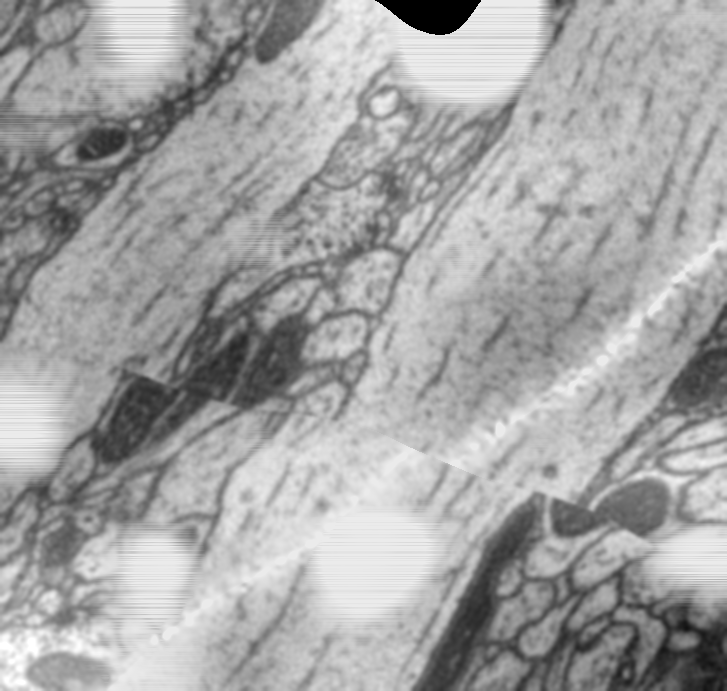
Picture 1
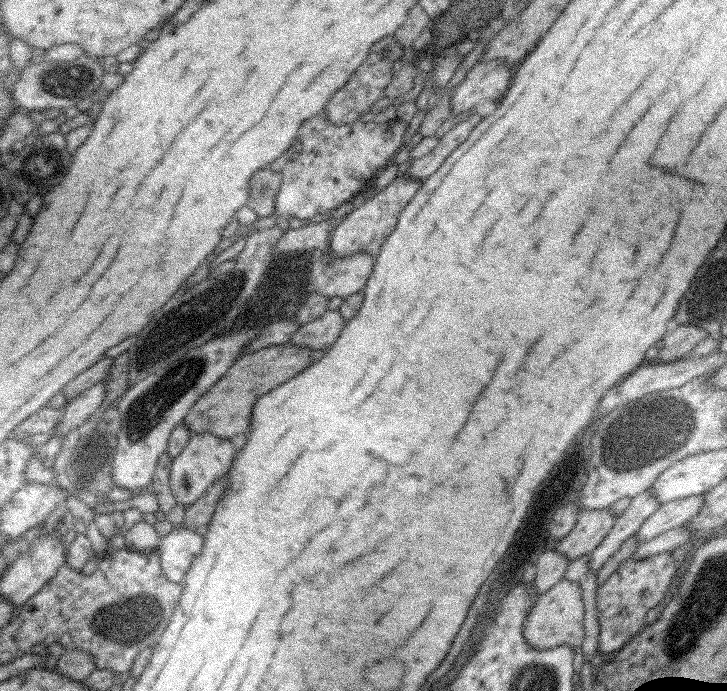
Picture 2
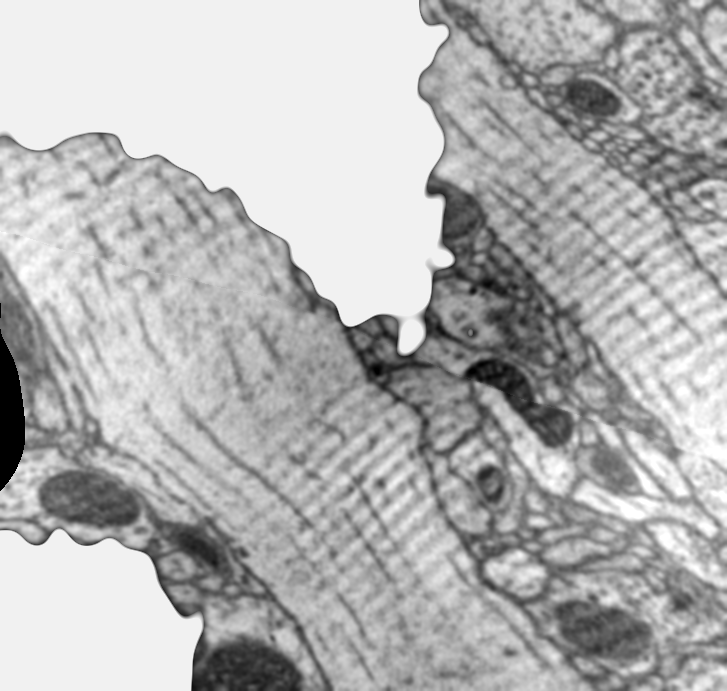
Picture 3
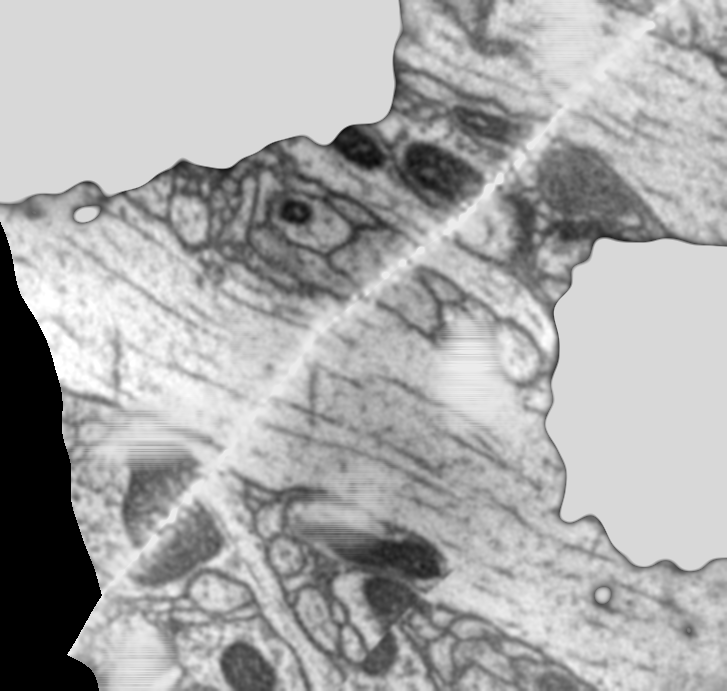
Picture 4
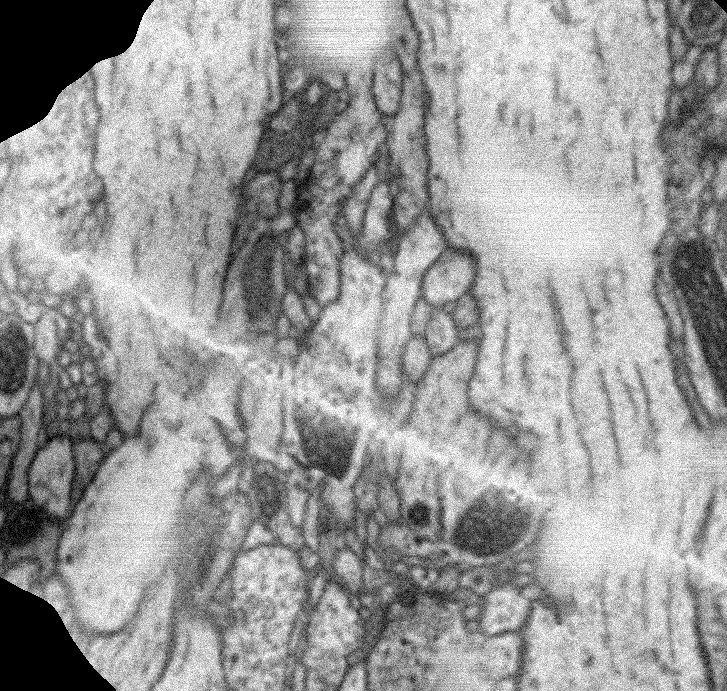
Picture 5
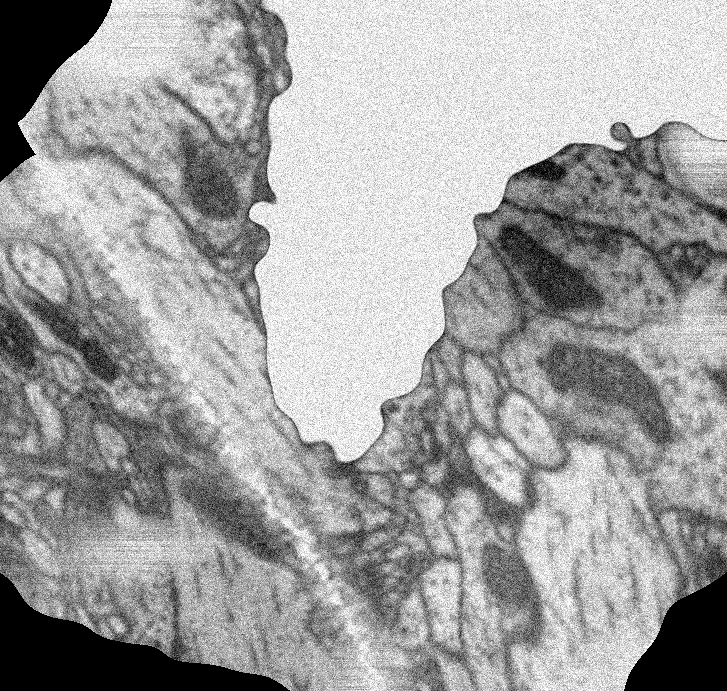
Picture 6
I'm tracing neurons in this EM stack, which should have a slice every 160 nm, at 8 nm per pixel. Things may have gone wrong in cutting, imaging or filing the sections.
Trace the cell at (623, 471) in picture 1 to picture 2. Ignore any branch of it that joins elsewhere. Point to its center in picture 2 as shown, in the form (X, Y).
(679, 344)

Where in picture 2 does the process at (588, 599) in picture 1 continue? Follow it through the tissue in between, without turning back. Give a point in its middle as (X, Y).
(674, 515)

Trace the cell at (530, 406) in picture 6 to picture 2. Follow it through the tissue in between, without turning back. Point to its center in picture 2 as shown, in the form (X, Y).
(342, 277)

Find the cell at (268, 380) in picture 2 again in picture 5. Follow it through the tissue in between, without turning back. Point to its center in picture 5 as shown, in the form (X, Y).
(446, 434)

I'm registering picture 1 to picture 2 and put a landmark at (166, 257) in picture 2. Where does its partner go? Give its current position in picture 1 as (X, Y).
(153, 328)

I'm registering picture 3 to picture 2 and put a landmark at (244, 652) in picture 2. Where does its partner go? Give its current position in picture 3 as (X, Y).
(460, 682)

